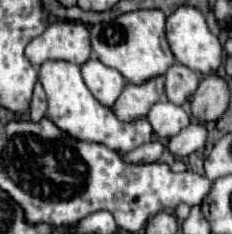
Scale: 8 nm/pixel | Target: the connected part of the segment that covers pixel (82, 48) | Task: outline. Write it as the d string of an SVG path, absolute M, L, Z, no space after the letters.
M51 23L43 35L35 37L27 45L25 55L35 67L45 61L69 61L83 65L91 57L89 31L81 23Z

